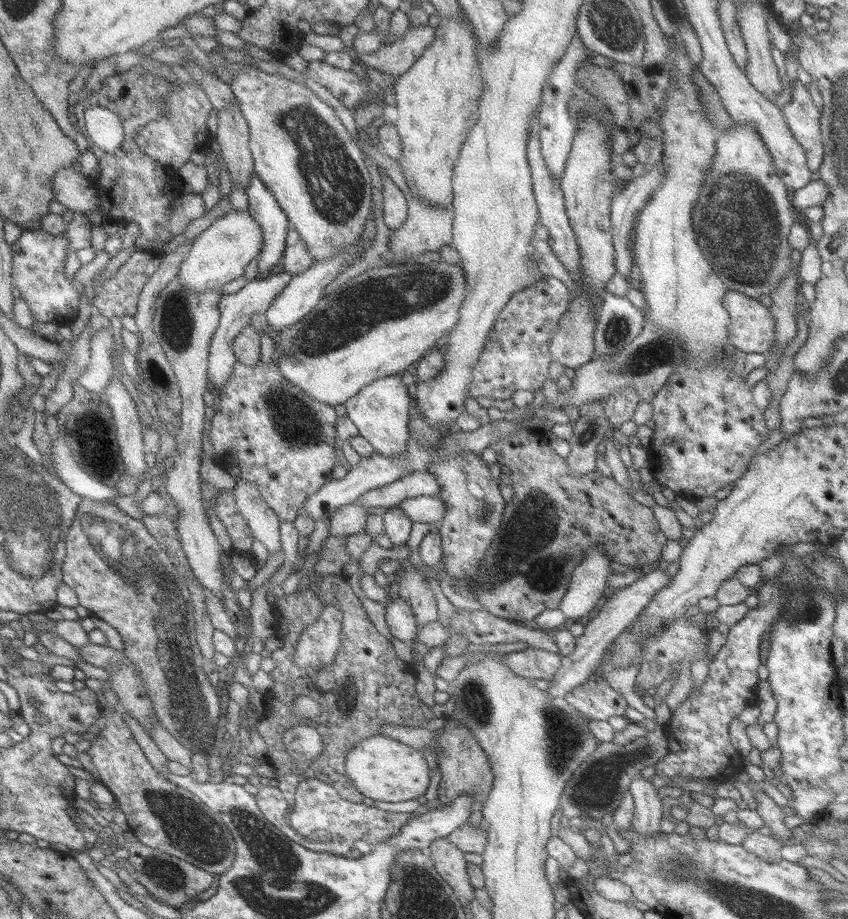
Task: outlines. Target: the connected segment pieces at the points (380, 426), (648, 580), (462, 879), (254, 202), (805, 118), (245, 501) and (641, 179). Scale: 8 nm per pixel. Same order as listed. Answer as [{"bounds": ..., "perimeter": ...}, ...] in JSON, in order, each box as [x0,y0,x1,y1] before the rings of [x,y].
[{"bounds":[343,374,413,458],"perimeter":[[[401,374],[385,375],[362,386],[343,406],[347,418],[357,428],[358,435],[372,446],[375,453],[397,458],[405,454],[410,438],[407,421],[413,405],[411,395],[411,388],[403,384]]]},{"bounds":[544,569,672,698],"perimeter":[[[655,569],[647,574],[641,574],[639,578],[624,586],[623,589],[619,588],[614,593],[610,593],[601,610],[591,616],[591,619],[584,626],[583,633],[575,638],[572,650],[567,655],[560,657],[560,665],[549,679],[549,687],[544,691],[544,694],[548,698],[563,698],[563,696],[571,693],[575,687],[585,683],[591,671],[599,665],[599,661],[601,661],[601,657],[603,657],[603,653],[605,653],[610,642],[635,620],[639,611],[649,603],[653,593],[669,583],[671,574],[672,569],[663,572]]]},{"bounds":[428,837,474,901],"perimeter":[[[446,837],[435,838],[428,848],[433,859],[433,868],[451,887],[458,900],[471,901],[474,898],[473,887],[465,873],[466,862],[463,860],[462,852],[452,846]]]},{"bounds":[245,172,288,273],"perimeter":[[[251,172],[245,188],[247,214],[256,223],[260,233],[260,248],[256,257],[257,273],[263,273],[278,264],[284,252],[288,223],[271,192]]]},{"bounds":[781,81,823,172],"perimeter":[[[799,81],[789,83],[791,86],[791,99],[789,103],[781,105],[781,114],[795,138],[795,142],[801,146],[805,164],[810,172],[818,170],[823,160],[823,148],[821,144],[821,130],[819,130],[820,109],[809,98],[807,89]]]},{"bounds":[231,477,280,556],"perimeter":[[[235,477],[235,487],[231,490],[233,508],[241,515],[252,539],[259,540],[271,556],[280,550],[280,520],[259,497],[255,486],[248,483]]]},{"bounds":[609,162,665,281],"perimeter":[[[655,162],[652,167],[647,168],[647,171],[643,175],[631,178],[631,180],[626,182],[618,194],[610,196],[609,221],[611,226],[612,250],[615,251],[614,270],[622,278],[625,277],[625,281],[629,277],[629,269],[632,268],[630,247],[634,219],[639,210],[641,210],[641,207],[645,205],[651,191],[661,183],[663,169],[665,168],[663,168],[661,162]]]}]

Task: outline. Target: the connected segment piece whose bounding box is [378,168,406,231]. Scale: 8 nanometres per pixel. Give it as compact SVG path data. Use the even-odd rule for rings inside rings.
M378 168L382 182L383 206L381 216L389 231L395 231L405 221L406 201L403 192L399 190L389 179L388 176Z

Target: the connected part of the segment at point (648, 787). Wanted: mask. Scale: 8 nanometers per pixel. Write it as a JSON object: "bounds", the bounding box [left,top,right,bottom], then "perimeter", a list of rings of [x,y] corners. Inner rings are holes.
{"bounds":[627,774,661,837],"perimeter":[[[640,774],[628,784],[627,792],[632,796],[632,820],[630,821],[630,830],[641,837],[658,832],[661,817],[661,801],[657,797],[657,788],[653,787],[648,780],[643,779]]]}

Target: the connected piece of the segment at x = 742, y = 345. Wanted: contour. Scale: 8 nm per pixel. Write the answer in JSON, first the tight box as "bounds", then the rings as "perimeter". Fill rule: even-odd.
{"bounds":[722,291,773,355],"perimeter":[[[727,291],[722,299],[729,315],[726,341],[743,353],[765,355],[773,345],[773,317],[757,299]]]}

